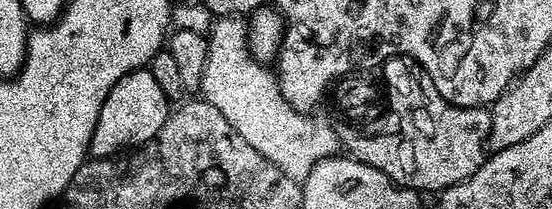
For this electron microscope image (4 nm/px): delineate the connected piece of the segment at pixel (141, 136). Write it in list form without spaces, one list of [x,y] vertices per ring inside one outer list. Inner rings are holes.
[[[150,69],[134,70],[121,76],[109,96],[105,96],[105,104],[101,104],[101,116],[97,116],[97,128],[93,128],[91,137],[90,157],[110,158],[144,146],[161,132],[161,124],[165,124],[168,113],[169,100],[165,92],[161,92],[161,84],[153,80]]]

